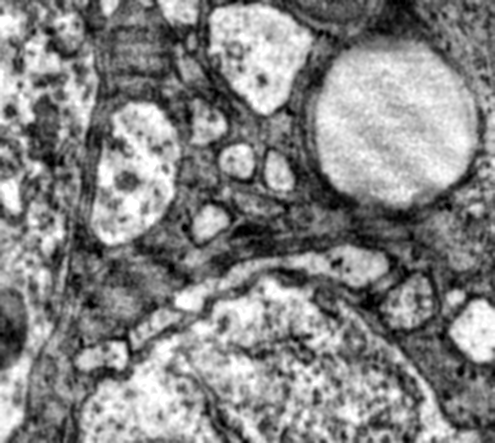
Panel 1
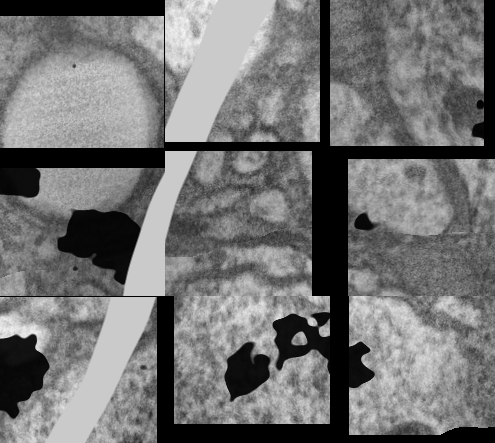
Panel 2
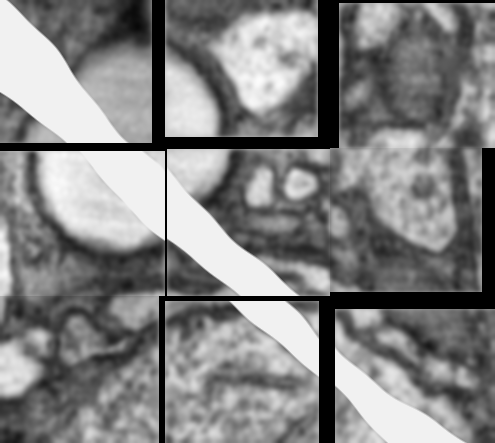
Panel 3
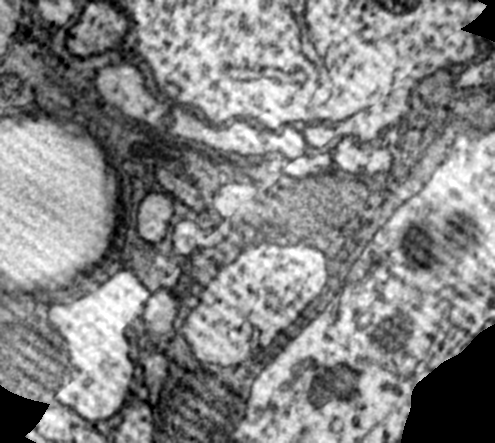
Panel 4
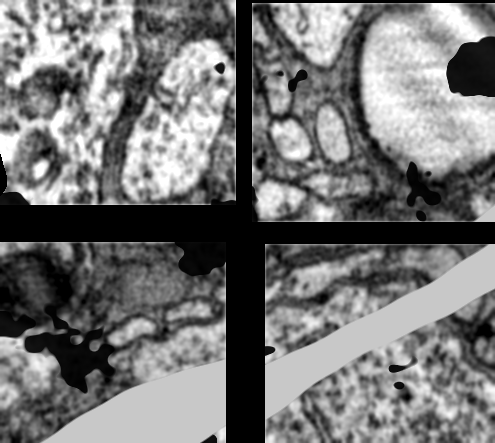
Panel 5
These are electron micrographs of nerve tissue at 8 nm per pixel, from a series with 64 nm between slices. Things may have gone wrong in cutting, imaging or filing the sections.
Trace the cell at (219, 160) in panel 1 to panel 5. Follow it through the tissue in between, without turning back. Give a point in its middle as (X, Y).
(289, 138)

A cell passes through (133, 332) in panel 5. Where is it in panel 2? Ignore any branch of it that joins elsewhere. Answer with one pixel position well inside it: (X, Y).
(450, 304)

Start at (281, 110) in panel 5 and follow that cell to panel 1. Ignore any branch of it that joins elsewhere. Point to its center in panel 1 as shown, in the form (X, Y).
(205, 126)

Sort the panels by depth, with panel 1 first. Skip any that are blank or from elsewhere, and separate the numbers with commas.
1, 3, 4, 2, 5

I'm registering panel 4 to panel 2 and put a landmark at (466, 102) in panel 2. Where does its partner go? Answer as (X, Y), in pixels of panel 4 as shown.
(331, 389)

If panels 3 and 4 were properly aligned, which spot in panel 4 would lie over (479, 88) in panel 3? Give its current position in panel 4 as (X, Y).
(262, 431)

